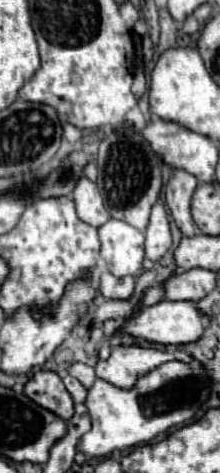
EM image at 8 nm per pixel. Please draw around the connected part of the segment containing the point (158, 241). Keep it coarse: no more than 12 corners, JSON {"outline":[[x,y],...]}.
{"outline":[[155,204],[145,232],[145,256],[165,256],[171,228],[163,204]]}

